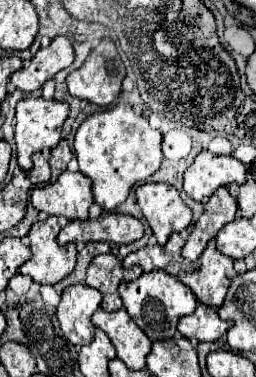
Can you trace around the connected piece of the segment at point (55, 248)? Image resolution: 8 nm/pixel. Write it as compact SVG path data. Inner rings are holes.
M47 216L35 222L29 230L31 258L19 268L37 284L55 284L73 272L77 262L75 244L57 244L57 234L61 226L55 216Z

